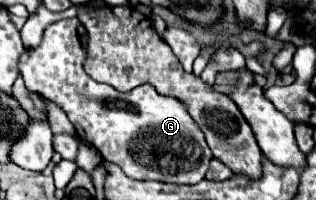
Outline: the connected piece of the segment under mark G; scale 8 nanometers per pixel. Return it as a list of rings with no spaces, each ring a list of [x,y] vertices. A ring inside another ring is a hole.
[[[77,17],[61,19],[45,29],[45,37],[39,47],[29,49],[29,51],[25,51],[25,55],[21,55],[19,67],[21,67],[21,75],[25,79],[25,87],[29,91],[43,95],[45,99],[53,101],[55,105],[59,105],[67,113],[67,117],[75,125],[75,129],[79,129],[77,135],[85,143],[93,145],[105,161],[119,165],[127,177],[153,179],[153,181],[163,181],[163,183],[197,183],[197,181],[205,179],[213,153],[205,141],[203,131],[199,129],[195,119],[189,115],[187,105],[175,97],[157,93],[157,89],[151,87],[149,83],[139,85],[127,93],[121,93],[107,83],[93,81],[83,69],[87,49],[83,47],[83,43],[79,39],[77,27],[79,27]],[[139,133],[143,133],[143,145],[135,145],[135,139],[139,137]]]

